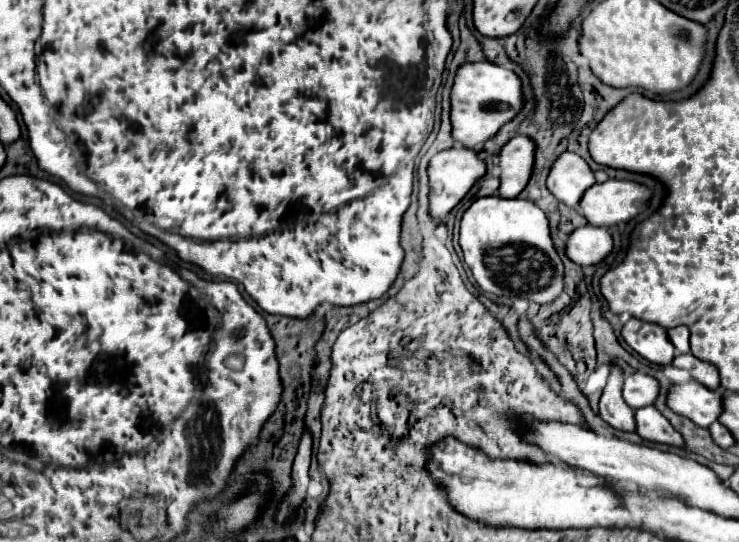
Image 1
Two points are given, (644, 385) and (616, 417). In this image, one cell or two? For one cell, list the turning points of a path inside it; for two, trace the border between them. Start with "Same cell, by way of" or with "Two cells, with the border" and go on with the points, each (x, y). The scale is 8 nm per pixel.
Two cells, with the border (625, 375), (624, 381), (621, 385), (621, 395), (624, 397), (625, 403), (628, 404), (630, 408), (633, 408), (635, 411)

